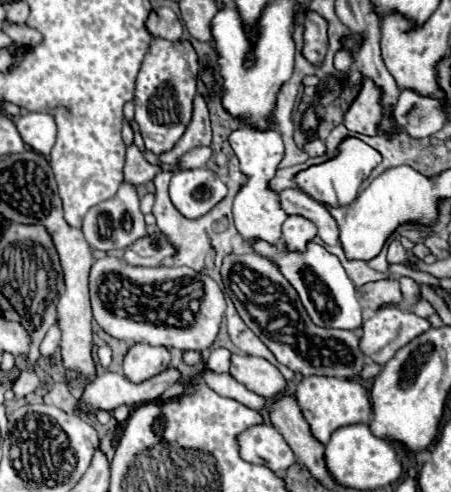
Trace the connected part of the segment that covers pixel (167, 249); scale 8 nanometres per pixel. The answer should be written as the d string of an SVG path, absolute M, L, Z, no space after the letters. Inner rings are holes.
M147 234L125 250L123 260L131 266L159 266L161 260L173 256L173 252L175 248L163 234Z

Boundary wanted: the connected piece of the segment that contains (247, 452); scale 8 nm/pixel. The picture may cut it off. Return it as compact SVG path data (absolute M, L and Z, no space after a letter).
M259 424L247 428L239 436L239 446L241 446L239 452L243 460L251 464L257 464L261 460L275 474L285 472L291 464L297 462L285 438L271 424Z

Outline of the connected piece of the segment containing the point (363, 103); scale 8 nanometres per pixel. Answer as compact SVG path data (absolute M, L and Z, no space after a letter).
M363 80L363 88L351 108L345 114L345 128L353 134L375 136L375 124L381 120L381 90L371 82Z

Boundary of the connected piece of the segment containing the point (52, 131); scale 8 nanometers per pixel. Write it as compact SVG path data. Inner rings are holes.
M31 112L21 116L17 122L17 132L21 134L23 142L31 146L35 152L47 156L55 144L57 136L57 126L53 116L43 114L43 112Z

